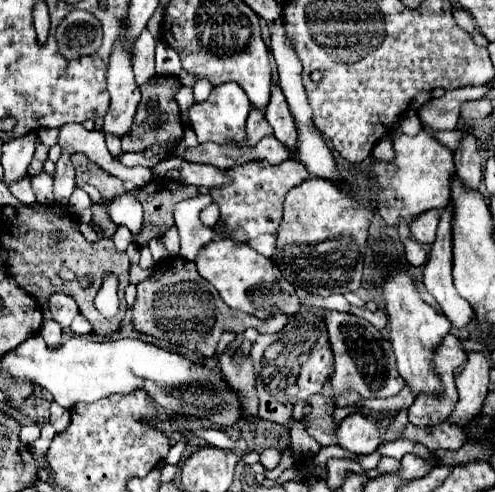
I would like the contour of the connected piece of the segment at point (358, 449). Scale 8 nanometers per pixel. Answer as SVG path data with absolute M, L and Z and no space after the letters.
M352 414L338 424L338 444L356 454L372 454L382 444L382 428L368 414Z

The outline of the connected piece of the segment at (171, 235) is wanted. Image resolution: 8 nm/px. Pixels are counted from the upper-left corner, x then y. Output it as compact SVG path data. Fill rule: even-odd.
M172 226L172 228L162 236L162 242L164 242L166 250L168 250L172 256L178 256L178 250L180 250L180 236L178 236L176 226Z

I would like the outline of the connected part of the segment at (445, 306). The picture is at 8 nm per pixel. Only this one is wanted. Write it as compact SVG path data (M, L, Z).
M448 206L442 212L440 224L438 224L438 236L436 236L436 242L432 244L432 250L430 250L426 268L424 268L422 282L424 282L426 290L434 296L434 300L440 306L442 314L452 322L452 326L454 328L464 328L474 318L474 312L472 312L472 306L456 292L454 282L452 282L452 232L450 232L450 228L452 228L452 206Z

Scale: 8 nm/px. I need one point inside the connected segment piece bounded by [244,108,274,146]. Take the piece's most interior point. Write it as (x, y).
(256, 126)

